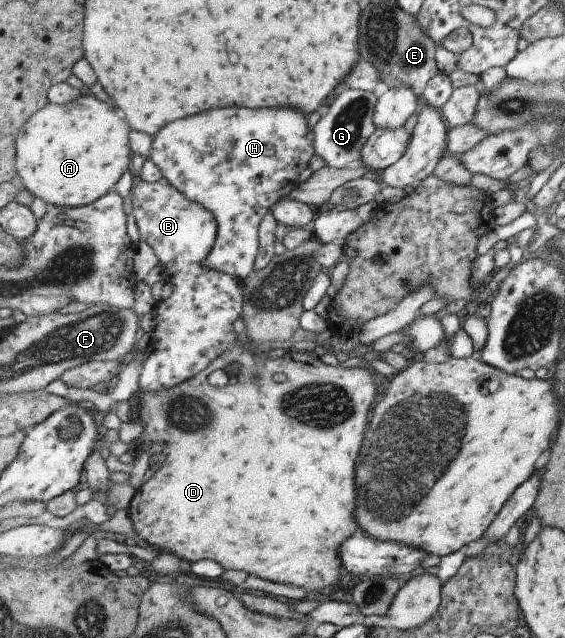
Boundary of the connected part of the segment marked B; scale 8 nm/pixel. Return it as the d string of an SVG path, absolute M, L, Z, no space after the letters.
M165 177L160 182L146 182L141 179L133 183L131 189L133 213L141 239L154 249L159 263L162 265L164 280L173 286L173 293L166 300L158 301L158 309L150 314L156 319L156 326L150 333L152 339L147 345L148 359L143 365L138 385L142 392L160 394L161 391L175 389L178 385L189 381L206 370L218 357L228 349L237 345L238 335L234 331L234 323L241 317L245 303L243 287L239 279L228 273L210 268L207 260L217 244L217 220L213 213L201 204L178 192Z

